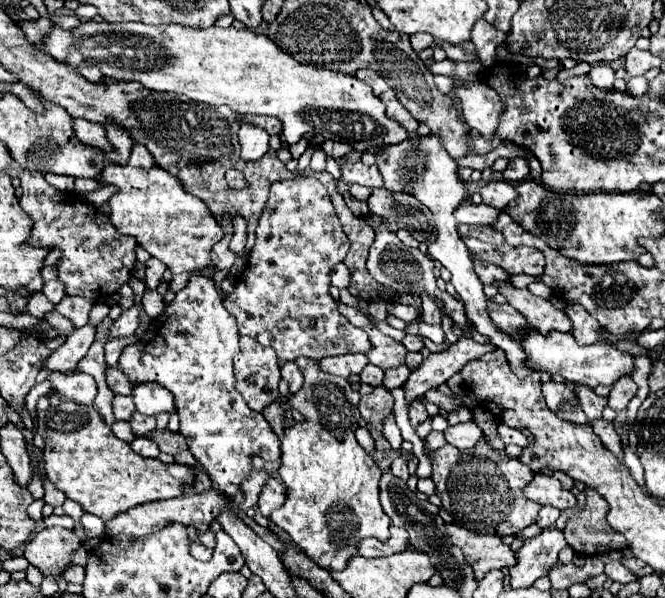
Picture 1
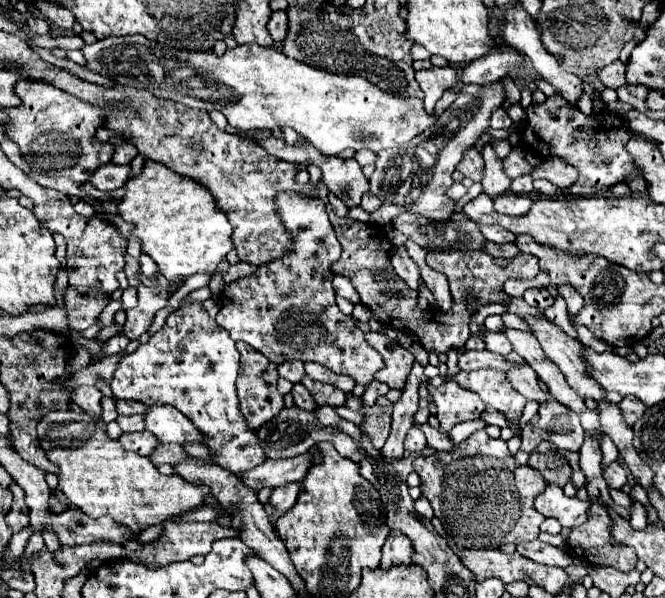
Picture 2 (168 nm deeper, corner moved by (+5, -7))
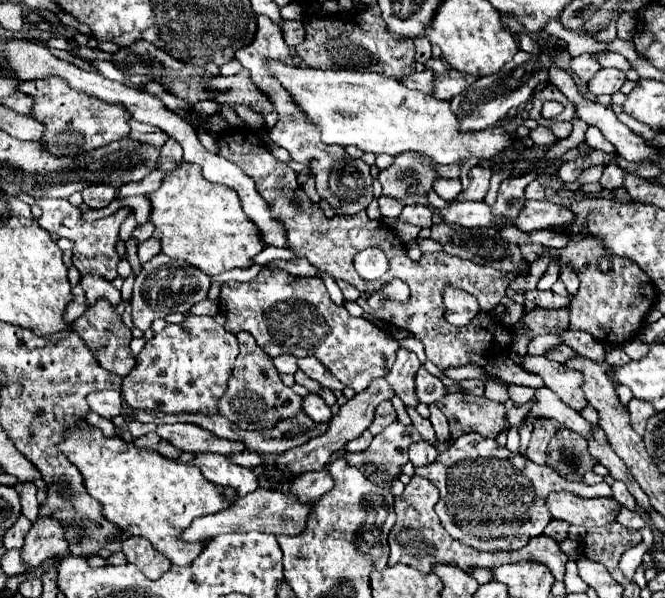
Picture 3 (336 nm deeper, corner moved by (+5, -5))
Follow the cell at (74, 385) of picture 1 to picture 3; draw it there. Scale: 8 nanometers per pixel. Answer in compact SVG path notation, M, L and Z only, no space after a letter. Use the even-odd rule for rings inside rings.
M98 391L88 397L88 405L94 413L104 419L122 415L122 395L120 391Z

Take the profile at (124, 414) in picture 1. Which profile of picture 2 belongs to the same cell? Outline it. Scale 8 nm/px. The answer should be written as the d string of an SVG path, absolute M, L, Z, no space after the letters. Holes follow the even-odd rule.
M118 415L116 423L120 425L122 431L142 431L142 429L144 429L144 427L142 427L142 415L130 415L130 417Z

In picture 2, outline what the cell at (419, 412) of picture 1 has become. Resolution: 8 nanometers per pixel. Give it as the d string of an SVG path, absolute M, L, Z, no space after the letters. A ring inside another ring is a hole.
M416 425L410 427L410 431L406 433L404 447L406 447L410 453L420 453L420 451L426 447L426 437L424 437L424 433L420 431L420 427L416 427Z

